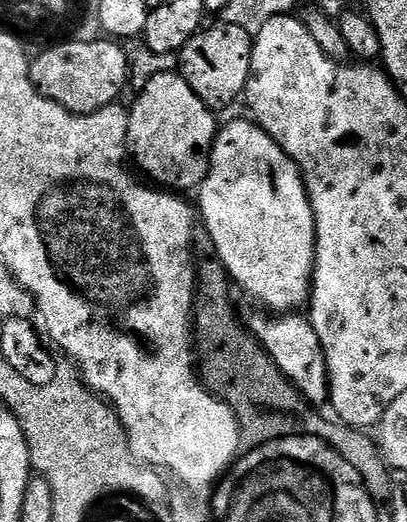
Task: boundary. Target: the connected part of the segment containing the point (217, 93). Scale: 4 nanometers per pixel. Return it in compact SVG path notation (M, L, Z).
M224 21L218 25L200 30L177 55L178 73L213 112L220 112L244 97L253 56L253 35L245 27Z

